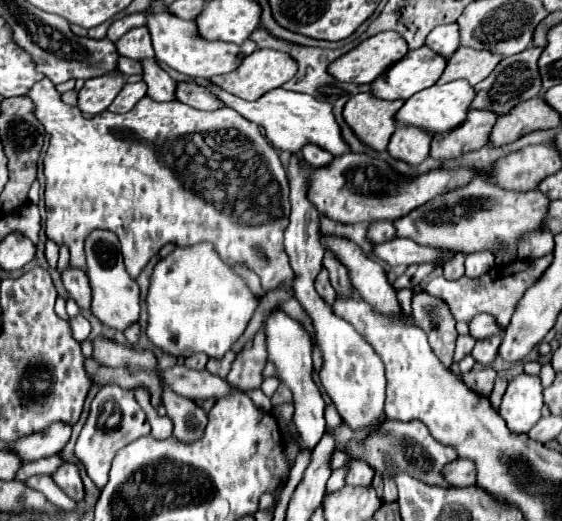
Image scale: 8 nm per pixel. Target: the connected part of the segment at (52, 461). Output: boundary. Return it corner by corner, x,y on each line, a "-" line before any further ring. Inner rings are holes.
55,455
55,457
43,457
43,461
31,461
31,465
25,465
25,467
17,473
17,479
19,479
19,481
25,481
27,477
37,475
37,473
51,475
55,469
59,469
61,463
63,463
61,455

